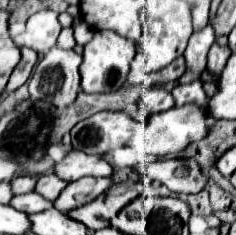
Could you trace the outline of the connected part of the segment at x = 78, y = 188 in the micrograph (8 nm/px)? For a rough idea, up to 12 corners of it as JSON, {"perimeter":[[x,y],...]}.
{"perimeter":[[110,178],[68,182],[54,208],[68,212],[106,192]]}

